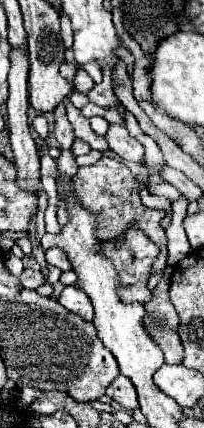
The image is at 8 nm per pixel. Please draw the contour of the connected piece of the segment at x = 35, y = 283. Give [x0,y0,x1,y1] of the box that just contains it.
[20,269,46,289]

